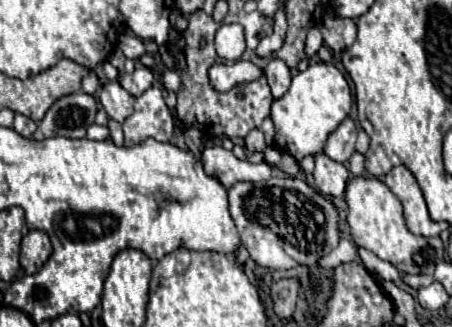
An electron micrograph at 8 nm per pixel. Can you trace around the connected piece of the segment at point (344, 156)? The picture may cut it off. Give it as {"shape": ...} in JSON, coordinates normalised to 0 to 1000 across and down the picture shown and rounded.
{"shape":[[[765,361],[726,422],[717,446],[717,471],[730,477],[735,489],[748,495],[770,495],[774,477],[783,471],[783,440],[788,440],[788,385],[774,361]]]}

